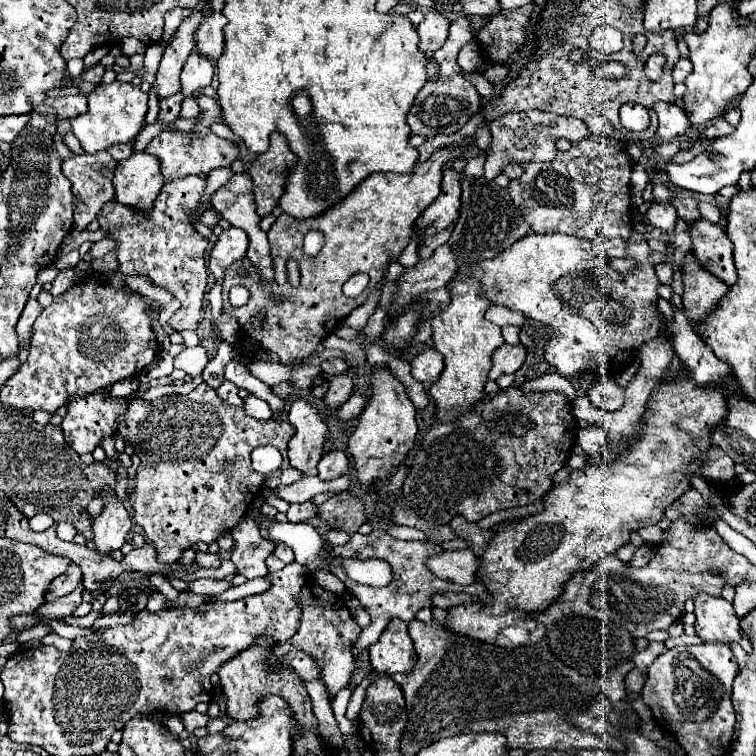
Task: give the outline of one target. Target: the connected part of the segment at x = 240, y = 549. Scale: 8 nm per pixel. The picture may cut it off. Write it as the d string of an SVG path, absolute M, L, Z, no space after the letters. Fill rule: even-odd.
M243 518L231 530L231 535L235 538L231 560L237 566L237 574L243 574L245 578L265 576L265 558L273 552L275 542L263 540L259 528L250 518Z

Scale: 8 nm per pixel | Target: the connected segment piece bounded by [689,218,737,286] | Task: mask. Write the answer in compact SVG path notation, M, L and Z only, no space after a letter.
M701 218L689 228L689 234L693 238L693 250L699 262L727 286L733 286L737 282L733 264L733 242L727 238L723 228Z

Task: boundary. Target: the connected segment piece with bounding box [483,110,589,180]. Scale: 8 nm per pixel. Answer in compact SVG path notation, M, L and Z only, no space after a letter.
M523 110L523 112L509 112L489 122L491 142L485 150L485 164L483 176L493 180L501 174L507 164L525 164L525 162L551 162L557 156L557 140L565 138L569 142L581 142L589 136L589 130L583 122L573 122L567 116L555 116L543 110Z

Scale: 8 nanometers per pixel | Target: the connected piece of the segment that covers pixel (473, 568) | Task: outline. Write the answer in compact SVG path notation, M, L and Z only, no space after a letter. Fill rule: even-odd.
M463 548L463 550L441 552L439 556L431 556L431 560L427 560L427 568L431 568L431 572L443 580L455 584L473 584L479 568L479 560L469 548Z

